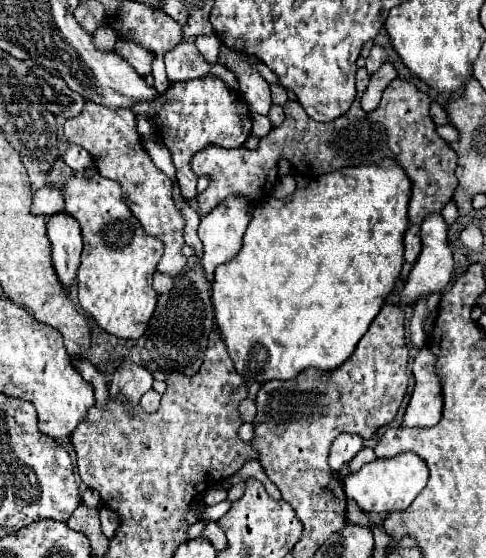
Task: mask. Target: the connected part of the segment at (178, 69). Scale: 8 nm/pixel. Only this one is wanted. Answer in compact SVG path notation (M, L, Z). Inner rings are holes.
M180 42L176 48L168 50L164 54L164 62L166 62L166 72L168 72L168 80L170 82L186 82L186 80L194 80L194 78L202 78L206 74L214 74L220 76L230 90L238 90L238 82L234 78L234 74L222 66L222 64L214 64L210 66L202 54L198 52L198 48L194 46L194 42Z

